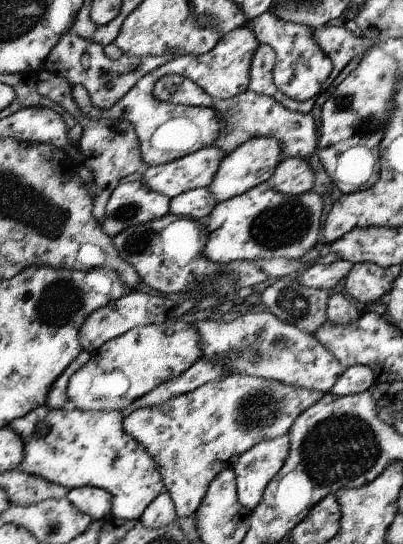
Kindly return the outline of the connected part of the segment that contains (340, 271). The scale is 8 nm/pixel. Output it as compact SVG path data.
M337 259L326 267L315 265L302 269L296 276L303 285L328 290L335 288L341 279L349 276L353 268L354 265L350 261Z

